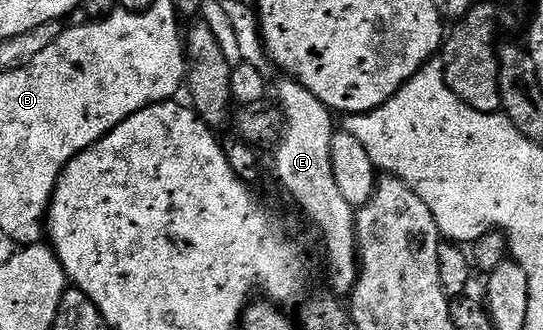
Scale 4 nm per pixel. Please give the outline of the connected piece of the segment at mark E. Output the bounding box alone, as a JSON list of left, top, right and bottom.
[273,78,360,297]

